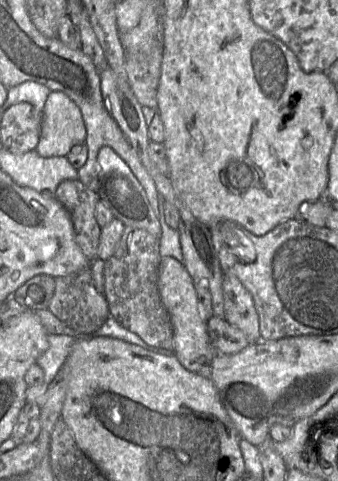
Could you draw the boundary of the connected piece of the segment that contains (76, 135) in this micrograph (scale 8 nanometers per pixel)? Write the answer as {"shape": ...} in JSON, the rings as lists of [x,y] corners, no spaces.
{"shape":[[[51,91],[42,109],[42,127],[35,151],[42,157],[66,156],[70,149],[85,141],[86,127],[79,107],[65,93]]]}

